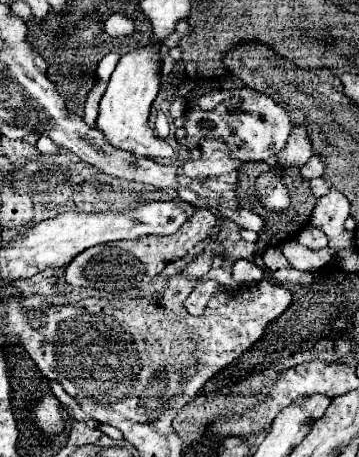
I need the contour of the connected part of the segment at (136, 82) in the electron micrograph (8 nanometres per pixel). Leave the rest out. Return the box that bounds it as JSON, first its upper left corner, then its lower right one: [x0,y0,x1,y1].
[96,47,174,157]

